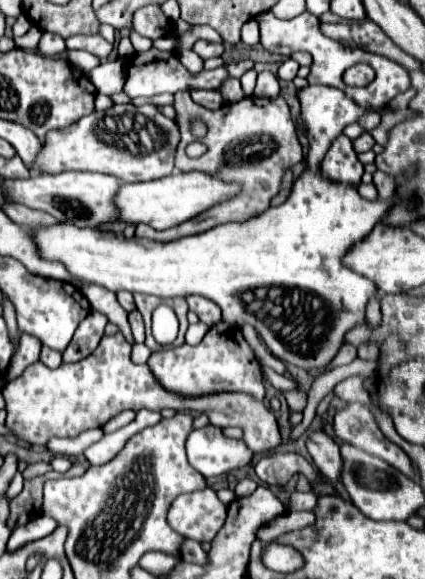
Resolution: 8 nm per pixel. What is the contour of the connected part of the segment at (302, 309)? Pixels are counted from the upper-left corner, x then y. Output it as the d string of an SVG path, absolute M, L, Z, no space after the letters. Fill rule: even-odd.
M315 168L315 170L303 170L295 182L293 182L293 190L291 190L291 196L287 198L285 204L281 206L271 206L267 208L265 212L257 214L257 216L251 216L243 222L225 222L225 224L219 224L207 232L201 232L201 234L195 234L195 236L185 236L185 238L177 238L177 240L171 240L171 242L157 242L157 240L151 240L151 238L125 238L123 232L105 232L105 230L97 230L97 228L79 228L75 224L67 224L67 222L57 222L57 224L51 224L51 226L37 226L31 230L31 238L37 246L37 252L43 260L53 260L53 262L61 262L67 272L75 278L79 278L81 282L87 282L87 284L97 284L97 286L103 286L111 292L119 292L119 290L129 290L129 292L141 292L141 294L153 294L153 296L159 296L159 298L175 298L175 296L191 296L191 294L199 294L199 296L205 296L209 300L213 300L221 310L223 310L223 322L229 322L229 324L235 324L235 326L243 326L243 324L251 324L259 336L265 340L267 348L283 362L289 362L289 364L295 364L303 370L309 370L309 368L321 368L321 366L327 366L333 356L337 354L339 346L343 344L343 336L347 330L351 330L355 324L363 322L365 318L365 306L369 302L369 298L373 294L377 294L377 286L355 274L353 270L347 270L343 264L341 264L341 256L351 250L351 246L355 246L355 242L359 242L363 236L367 236L375 222L383 216L387 216L391 210L391 202L371 202L371 200L365 200L363 196L359 196L357 192L357 186L351 186L351 184L341 184L341 182L333 182L329 178L323 176L321 168Z

